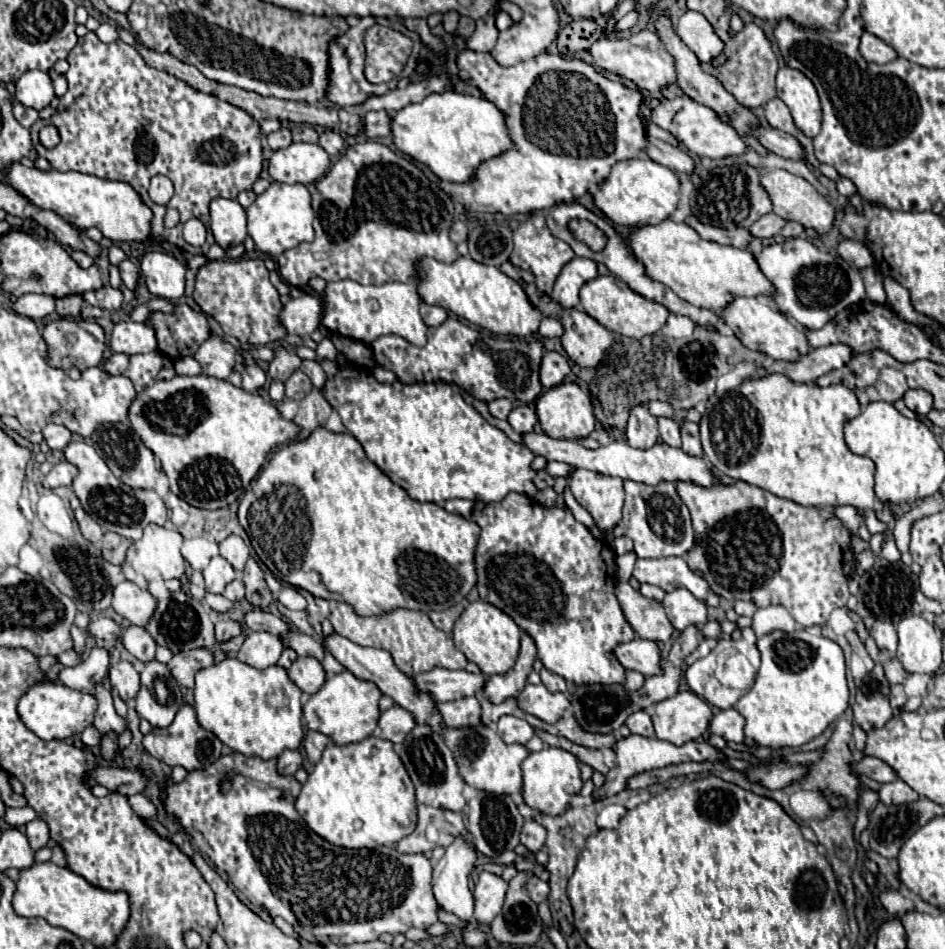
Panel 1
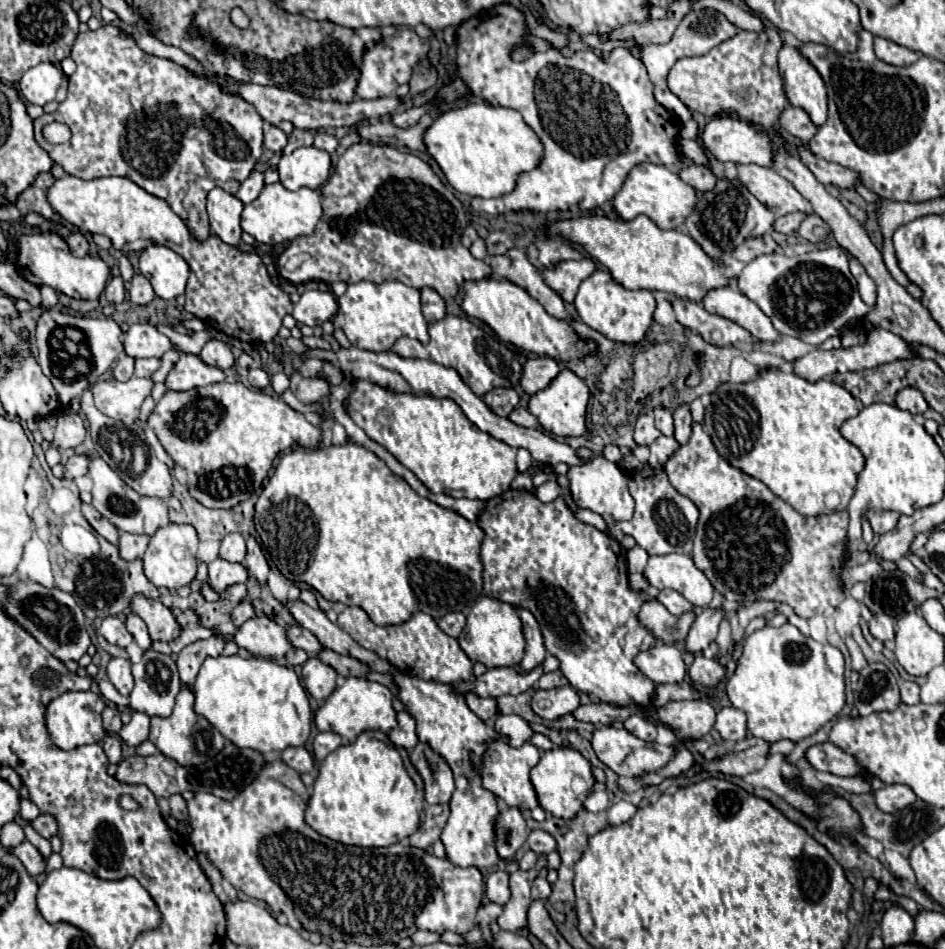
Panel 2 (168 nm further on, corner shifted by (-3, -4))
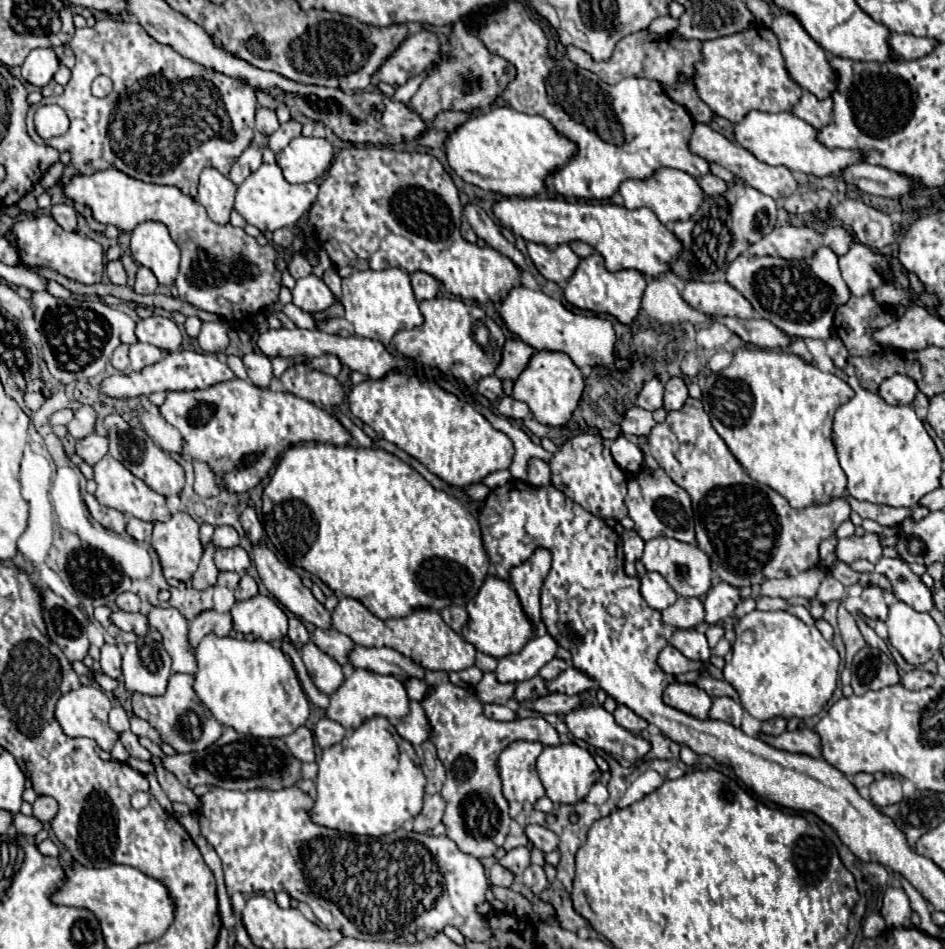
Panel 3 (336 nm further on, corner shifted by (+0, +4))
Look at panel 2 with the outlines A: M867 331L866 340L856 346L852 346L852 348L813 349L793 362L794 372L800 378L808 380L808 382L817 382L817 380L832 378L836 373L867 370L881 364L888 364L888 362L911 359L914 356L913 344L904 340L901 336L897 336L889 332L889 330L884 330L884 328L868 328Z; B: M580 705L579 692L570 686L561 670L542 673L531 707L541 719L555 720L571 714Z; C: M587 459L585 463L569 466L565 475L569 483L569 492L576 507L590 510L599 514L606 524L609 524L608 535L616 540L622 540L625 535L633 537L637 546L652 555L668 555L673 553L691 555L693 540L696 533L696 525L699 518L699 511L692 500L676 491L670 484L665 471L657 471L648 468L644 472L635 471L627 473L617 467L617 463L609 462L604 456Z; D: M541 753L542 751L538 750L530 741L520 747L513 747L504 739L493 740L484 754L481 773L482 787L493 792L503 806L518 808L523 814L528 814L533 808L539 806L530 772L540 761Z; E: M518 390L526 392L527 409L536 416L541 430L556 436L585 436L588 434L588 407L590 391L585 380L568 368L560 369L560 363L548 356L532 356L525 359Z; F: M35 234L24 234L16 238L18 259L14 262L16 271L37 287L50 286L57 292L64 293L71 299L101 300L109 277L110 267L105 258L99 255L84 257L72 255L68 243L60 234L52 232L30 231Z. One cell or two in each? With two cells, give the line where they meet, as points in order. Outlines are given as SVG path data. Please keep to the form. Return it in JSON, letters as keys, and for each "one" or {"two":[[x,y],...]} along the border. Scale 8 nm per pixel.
{"A":"one","B":{"two":[[568,684],[566,683],[563,686],[552,689],[536,688]]},"C":{"two":[[629,473],[628,490],[634,503],[631,517],[627,520],[618,520],[610,526]]},"D":"one","E":{"two":[[561,369],[544,387],[527,397]]},"F":"one"}

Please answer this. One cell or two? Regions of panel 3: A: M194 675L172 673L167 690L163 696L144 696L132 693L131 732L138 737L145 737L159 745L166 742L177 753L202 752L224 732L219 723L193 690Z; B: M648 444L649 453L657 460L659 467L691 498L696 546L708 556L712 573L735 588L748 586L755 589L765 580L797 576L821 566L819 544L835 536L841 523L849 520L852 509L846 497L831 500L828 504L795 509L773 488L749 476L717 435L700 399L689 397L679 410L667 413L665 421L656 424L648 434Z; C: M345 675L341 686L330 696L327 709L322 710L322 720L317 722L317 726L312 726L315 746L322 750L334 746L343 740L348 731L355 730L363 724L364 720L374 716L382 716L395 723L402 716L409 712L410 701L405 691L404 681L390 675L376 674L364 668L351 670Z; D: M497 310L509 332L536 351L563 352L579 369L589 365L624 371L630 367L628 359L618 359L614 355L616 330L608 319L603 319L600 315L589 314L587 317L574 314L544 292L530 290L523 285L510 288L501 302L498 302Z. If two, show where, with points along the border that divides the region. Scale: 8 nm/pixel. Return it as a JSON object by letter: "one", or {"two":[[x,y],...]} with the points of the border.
{"A":{"two":[[133,713],[142,717],[156,731],[162,741]]},"B":"one","C":{"two":[[324,714],[326,717],[334,719],[347,731]]},"D":"one"}

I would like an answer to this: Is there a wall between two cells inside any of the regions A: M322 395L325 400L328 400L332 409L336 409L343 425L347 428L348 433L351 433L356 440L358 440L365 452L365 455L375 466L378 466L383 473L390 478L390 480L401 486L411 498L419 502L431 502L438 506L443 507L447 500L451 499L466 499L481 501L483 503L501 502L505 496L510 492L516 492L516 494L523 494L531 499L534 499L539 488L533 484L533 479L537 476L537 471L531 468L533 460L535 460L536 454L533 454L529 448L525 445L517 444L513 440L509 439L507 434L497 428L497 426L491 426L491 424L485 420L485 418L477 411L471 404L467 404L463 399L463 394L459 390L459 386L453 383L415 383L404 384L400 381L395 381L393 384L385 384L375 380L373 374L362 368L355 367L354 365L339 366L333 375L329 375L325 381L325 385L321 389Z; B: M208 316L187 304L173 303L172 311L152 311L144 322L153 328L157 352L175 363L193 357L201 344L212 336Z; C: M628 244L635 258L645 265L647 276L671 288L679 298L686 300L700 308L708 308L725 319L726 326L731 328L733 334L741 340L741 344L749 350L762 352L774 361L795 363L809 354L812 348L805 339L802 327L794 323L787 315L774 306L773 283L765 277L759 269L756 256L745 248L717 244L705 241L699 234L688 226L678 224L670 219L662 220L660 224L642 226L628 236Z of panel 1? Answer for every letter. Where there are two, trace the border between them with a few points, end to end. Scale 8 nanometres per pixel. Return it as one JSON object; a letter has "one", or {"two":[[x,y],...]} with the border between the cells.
{"A":"one","B":"one","C":{"two":[[772,302],[763,295],[741,296],[735,298],[720,314]]}}

